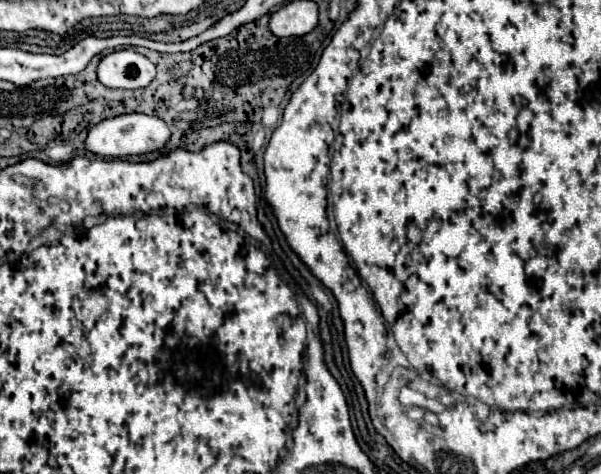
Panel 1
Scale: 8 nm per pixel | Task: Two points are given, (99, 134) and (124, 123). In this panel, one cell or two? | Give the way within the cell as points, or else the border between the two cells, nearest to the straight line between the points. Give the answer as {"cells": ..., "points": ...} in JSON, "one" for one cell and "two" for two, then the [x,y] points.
{"cells":"one","points":[[111,129]]}

